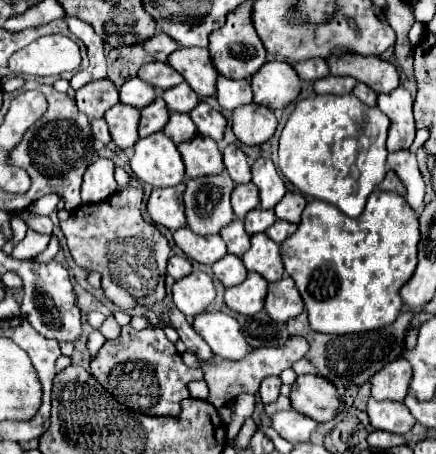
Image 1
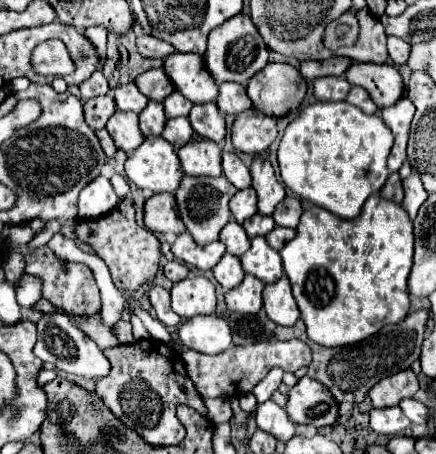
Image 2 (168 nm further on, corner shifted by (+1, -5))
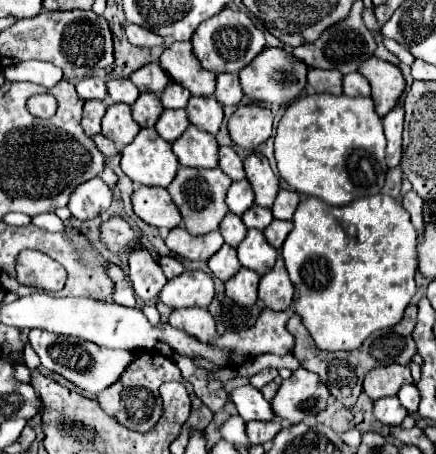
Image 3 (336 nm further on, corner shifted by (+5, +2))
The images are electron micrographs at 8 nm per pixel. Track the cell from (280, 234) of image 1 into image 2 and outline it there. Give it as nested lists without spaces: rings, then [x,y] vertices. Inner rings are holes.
[[[275,227],[265,239],[269,241],[269,245],[275,249],[275,251],[281,251],[283,247],[285,247],[285,243],[289,241],[289,239],[293,239],[295,237],[295,229],[287,229],[287,227]]]

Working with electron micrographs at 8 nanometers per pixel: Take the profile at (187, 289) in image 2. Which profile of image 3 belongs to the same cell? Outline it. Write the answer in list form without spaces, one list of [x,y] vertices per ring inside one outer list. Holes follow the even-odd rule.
[[[185,270],[165,284],[159,292],[159,300],[171,308],[205,308],[213,300],[213,280],[203,270]]]

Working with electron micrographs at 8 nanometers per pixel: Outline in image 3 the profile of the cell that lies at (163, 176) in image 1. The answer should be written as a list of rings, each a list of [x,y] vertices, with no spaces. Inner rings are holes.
[[[141,128],[131,144],[121,152],[121,168],[133,180],[134,189],[141,186],[167,188],[177,174],[179,162],[155,128]]]

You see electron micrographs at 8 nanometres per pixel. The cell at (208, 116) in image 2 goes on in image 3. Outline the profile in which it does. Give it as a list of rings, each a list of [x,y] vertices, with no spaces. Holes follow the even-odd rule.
[[[191,96],[187,106],[189,122],[197,126],[199,130],[205,130],[209,134],[217,134],[219,126],[223,122],[223,106],[215,100],[215,96]]]

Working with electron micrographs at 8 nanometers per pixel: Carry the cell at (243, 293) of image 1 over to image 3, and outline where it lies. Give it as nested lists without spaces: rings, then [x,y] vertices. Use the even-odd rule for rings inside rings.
[[[241,268],[233,278],[225,282],[225,292],[231,300],[235,300],[241,306],[253,306],[257,302],[257,284],[259,274],[247,268]]]

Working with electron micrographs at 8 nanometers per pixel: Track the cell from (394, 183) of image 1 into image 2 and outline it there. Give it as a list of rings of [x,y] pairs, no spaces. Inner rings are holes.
[[[391,173],[385,187],[381,189],[381,197],[387,197],[395,203],[401,203],[403,201],[403,187],[401,187],[401,179],[399,179],[399,173]]]

